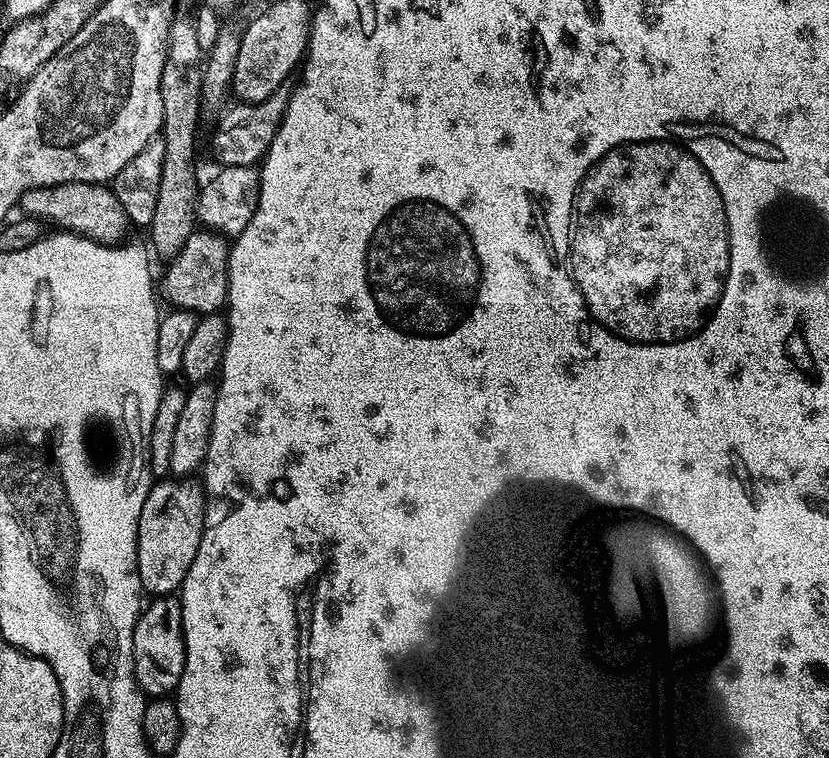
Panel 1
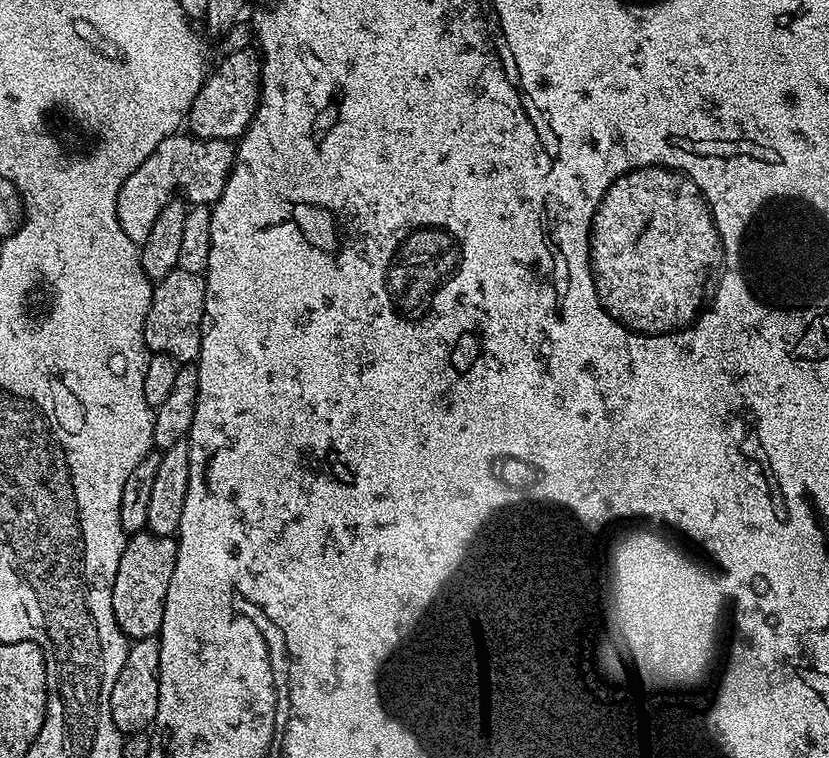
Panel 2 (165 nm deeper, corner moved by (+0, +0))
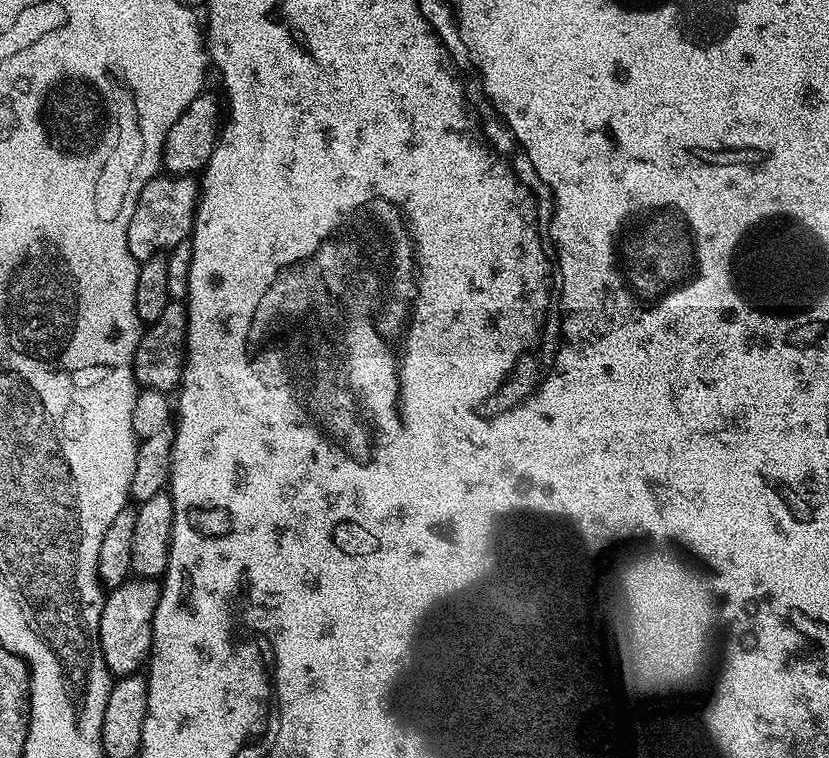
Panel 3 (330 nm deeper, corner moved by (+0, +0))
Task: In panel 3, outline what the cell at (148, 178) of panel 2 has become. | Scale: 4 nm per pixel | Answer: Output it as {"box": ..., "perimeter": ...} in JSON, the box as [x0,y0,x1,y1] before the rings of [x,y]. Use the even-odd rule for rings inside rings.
{"box":[128,174,197,262],"perimeter":[[[160,174],[153,178],[135,200],[134,216],[130,218],[128,249],[132,257],[138,262],[150,260],[153,256],[178,246],[178,242],[189,239],[196,222],[197,199],[197,181],[187,175]]]}

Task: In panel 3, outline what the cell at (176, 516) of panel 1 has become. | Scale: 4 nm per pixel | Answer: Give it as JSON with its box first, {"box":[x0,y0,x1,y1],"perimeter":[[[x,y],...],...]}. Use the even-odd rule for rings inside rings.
{"box":[100,578,161,677],"perimeter":[[[129,578],[122,586],[111,589],[105,595],[100,615],[100,649],[104,655],[104,666],[113,677],[130,676],[145,667],[152,651],[152,623],[160,601],[161,585],[152,578]]]}

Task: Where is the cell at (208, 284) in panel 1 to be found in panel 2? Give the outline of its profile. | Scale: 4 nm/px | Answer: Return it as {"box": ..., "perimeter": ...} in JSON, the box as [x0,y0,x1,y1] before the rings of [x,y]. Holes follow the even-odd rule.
{"box":[144,268,204,365],"perimeter":[[[175,268],[166,278],[155,281],[150,310],[146,314],[144,344],[149,353],[168,356],[177,365],[191,365],[200,359],[200,330],[204,326],[204,282],[199,272]]]}

